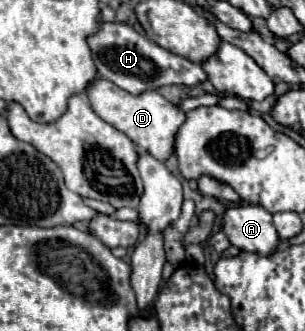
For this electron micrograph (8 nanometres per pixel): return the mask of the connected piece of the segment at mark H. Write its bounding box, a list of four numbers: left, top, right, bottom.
[89,22,207,96]

